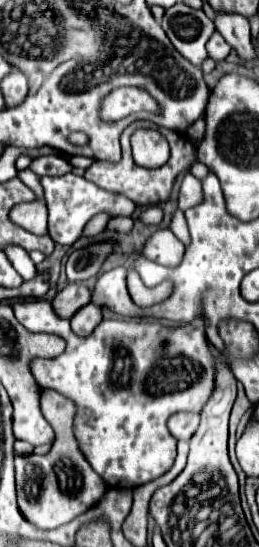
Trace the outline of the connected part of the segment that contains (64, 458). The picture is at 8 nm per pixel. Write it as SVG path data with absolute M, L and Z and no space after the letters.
M44 389L42 391L42 415L48 417L48 423L52 425L56 433L56 441L48 455L26 455L16 457L16 489L18 489L18 507L22 515L38 529L56 529L78 515L86 513L94 503L98 503L106 491L108 485L102 481L98 473L92 471L90 463L82 455L76 435L74 435L74 415L76 407L74 401L66 399L58 391Z

